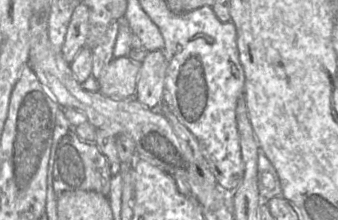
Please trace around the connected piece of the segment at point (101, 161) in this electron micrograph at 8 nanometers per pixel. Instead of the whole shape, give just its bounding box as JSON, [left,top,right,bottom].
[53,128,112,198]

